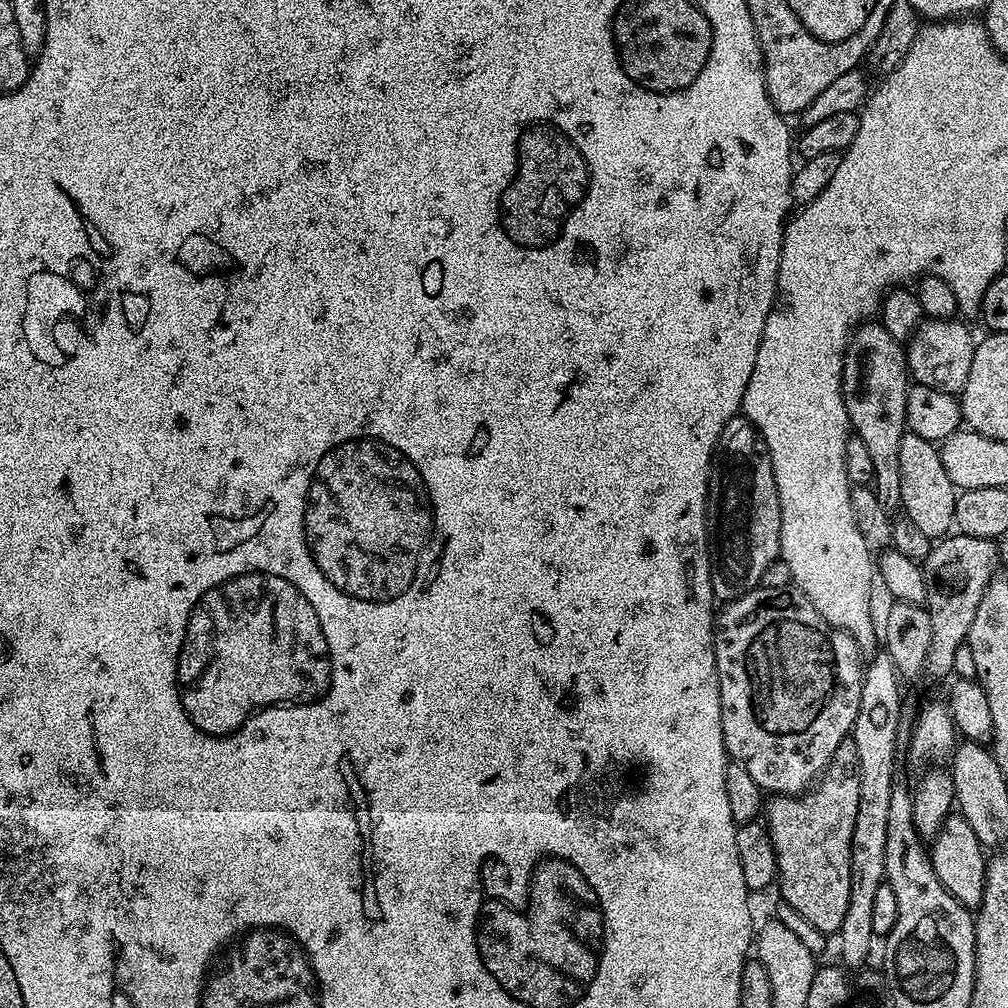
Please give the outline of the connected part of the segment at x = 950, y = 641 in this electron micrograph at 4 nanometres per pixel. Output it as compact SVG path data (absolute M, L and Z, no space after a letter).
M949 534L933 543L922 561L924 579L928 582L926 607L930 618L930 654L926 665L927 675L953 675L954 654L958 646L966 643L974 614L978 614L978 602L986 586L997 575L996 540L983 540L963 534Z

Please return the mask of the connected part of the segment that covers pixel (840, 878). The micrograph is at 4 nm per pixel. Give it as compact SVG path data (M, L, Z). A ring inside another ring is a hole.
M859 775L852 776L828 776L815 785L814 790L809 790L798 796L778 796L773 795L772 800L766 804L766 827L772 845L776 851L776 870L778 873L778 889L780 888L779 899L783 903L794 906L794 910L798 910L798 914L802 914L802 918L807 918L813 926L818 926L818 930L822 930L826 934L839 933L842 922L846 922L846 910L850 910L850 846L854 838L854 818L858 818L858 798L860 794L860 778Z

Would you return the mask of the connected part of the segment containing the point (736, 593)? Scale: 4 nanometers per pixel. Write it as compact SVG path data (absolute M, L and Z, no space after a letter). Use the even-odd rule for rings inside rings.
M737 414L726 422L716 443L714 464L720 476L713 475L708 493L708 534L712 541L712 594L717 601L727 602L760 587L766 568L780 559L780 495L776 492L774 470L766 442L747 416Z

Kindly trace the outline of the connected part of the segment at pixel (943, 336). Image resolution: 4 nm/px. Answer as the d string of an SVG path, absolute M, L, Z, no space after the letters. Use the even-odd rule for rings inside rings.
M925 319L911 340L906 344L906 355L908 357L908 371L911 379L918 384L925 384L934 390L959 394L966 386L966 378L970 374L970 362L972 361L972 350L974 339L968 333L968 328L964 324L959 324L959 319L950 320L929 320Z

